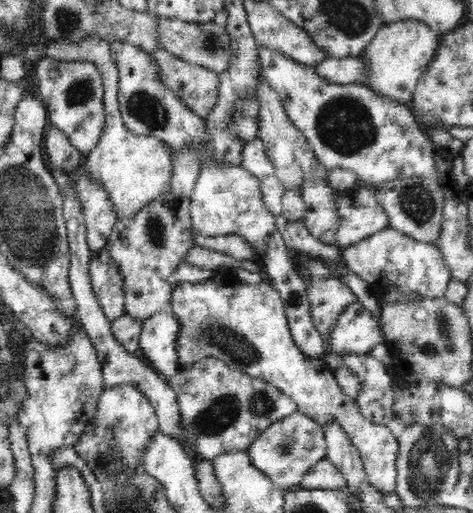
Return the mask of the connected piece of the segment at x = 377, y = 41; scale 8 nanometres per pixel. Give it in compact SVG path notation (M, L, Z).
M414 19L386 23L361 51L365 61L365 75L361 83L370 87L378 95L409 105L418 80L426 73L428 65L436 55L440 36L424 24Z

